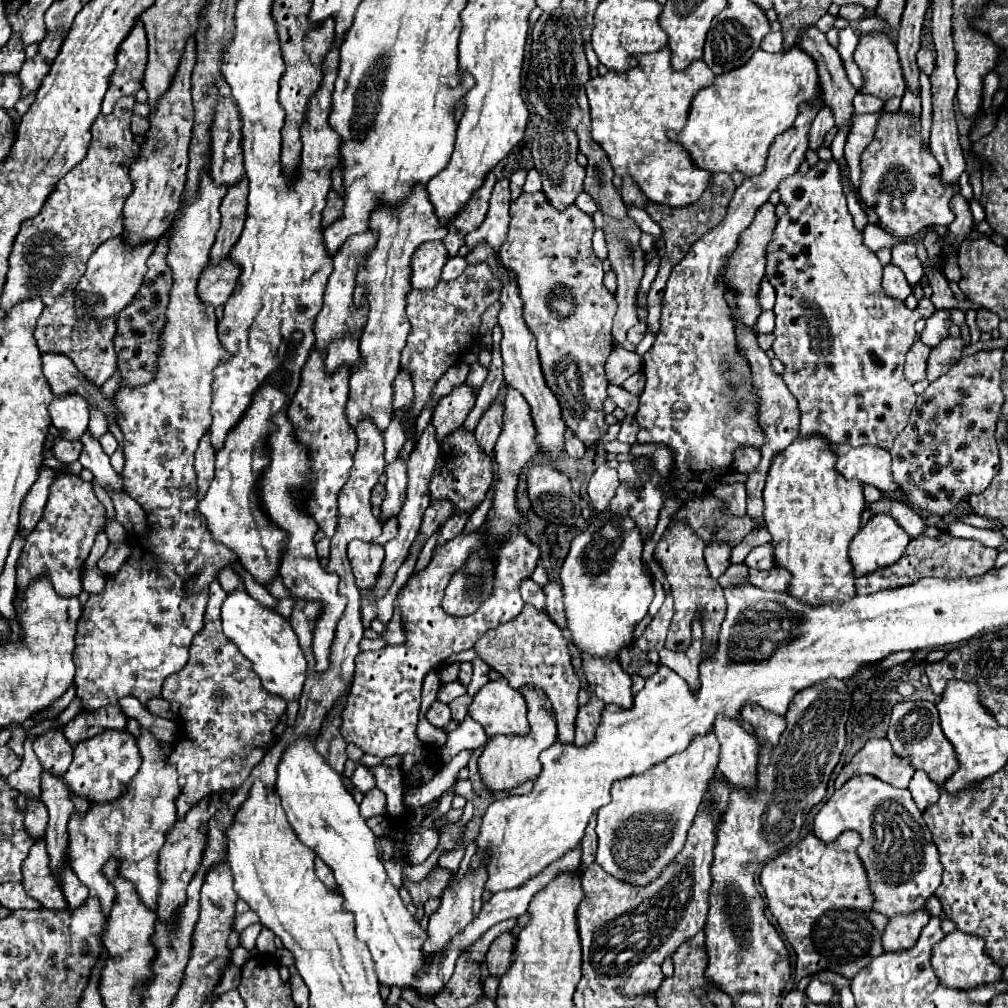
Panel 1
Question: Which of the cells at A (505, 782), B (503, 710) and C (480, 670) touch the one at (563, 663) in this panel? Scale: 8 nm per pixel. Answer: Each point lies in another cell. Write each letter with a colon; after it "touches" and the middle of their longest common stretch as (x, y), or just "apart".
A: touches (549, 702)
B: touches (509, 683)
C: touches (484, 662)

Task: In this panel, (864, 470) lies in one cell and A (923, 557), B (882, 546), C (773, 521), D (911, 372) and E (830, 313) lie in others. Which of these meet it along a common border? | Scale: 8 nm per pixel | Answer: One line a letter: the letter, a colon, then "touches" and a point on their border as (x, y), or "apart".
A: apart
B: apart
C: touches (837, 471)
D: apart
E: touches (875, 445)

